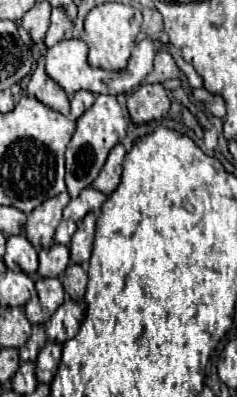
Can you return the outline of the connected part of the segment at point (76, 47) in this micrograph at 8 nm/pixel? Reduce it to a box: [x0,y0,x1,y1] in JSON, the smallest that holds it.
[46,39,162,95]

